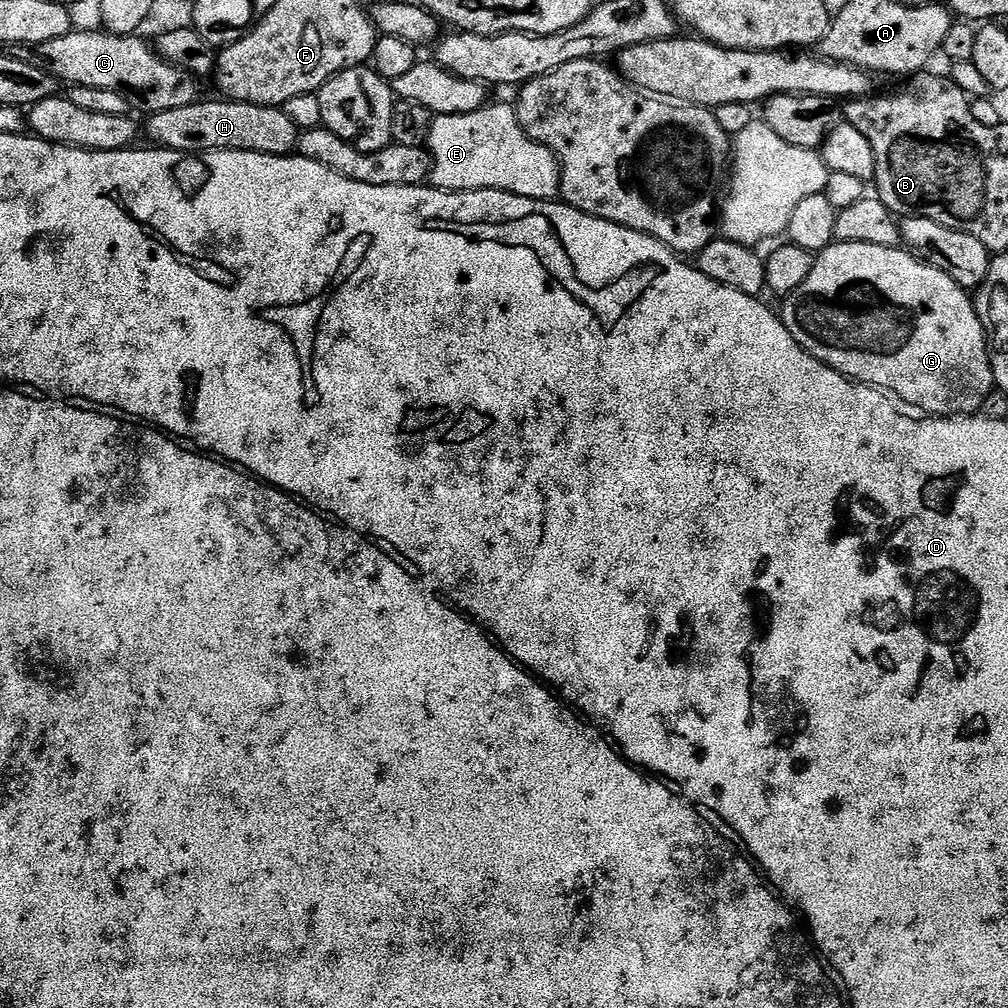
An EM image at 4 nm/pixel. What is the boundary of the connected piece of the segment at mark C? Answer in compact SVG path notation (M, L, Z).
M73 30L62 38L50 38L50 42L42 42L31 48L20 46L15 49L14 55L18 60L31 61L46 69L57 81L68 83L68 86L94 86L98 90L114 90L128 100L133 109L141 108L144 114L155 114L162 110L178 110L178 106L190 106L201 99L202 92L197 77L192 76L182 68L175 68L170 62L160 57L159 52L151 43L139 40L139 35L116 36L113 32L79 32Z

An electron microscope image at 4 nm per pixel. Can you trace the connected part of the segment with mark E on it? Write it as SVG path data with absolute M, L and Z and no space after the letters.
M489 102L484 107L479 108L477 112L470 114L458 114L457 116L436 116L432 121L430 138L426 145L432 159L432 175L430 177L431 187L443 188L445 192L473 192L476 188L497 188L503 192L512 192L516 196L525 196L531 200L551 200L555 201L560 194L560 163L556 161L556 155L546 146L534 142L522 130L522 126L516 117L515 107L511 103L495 104Z

